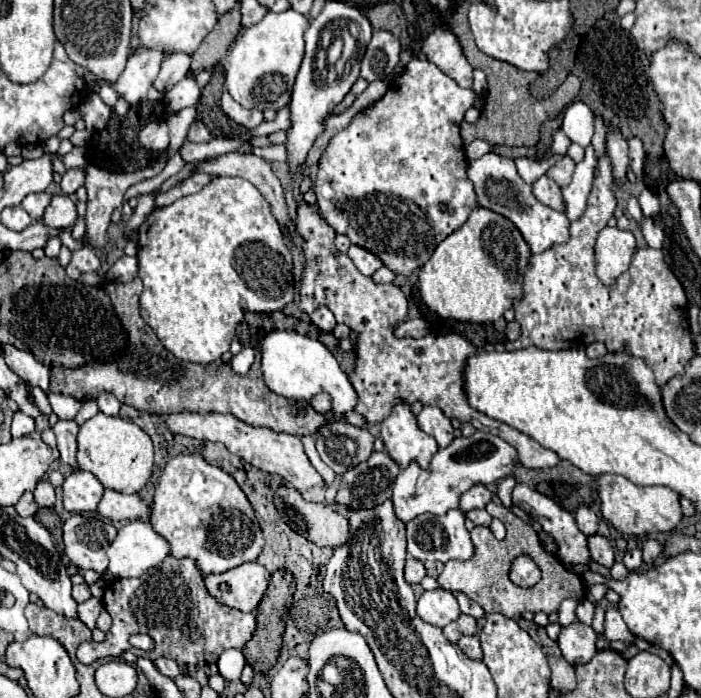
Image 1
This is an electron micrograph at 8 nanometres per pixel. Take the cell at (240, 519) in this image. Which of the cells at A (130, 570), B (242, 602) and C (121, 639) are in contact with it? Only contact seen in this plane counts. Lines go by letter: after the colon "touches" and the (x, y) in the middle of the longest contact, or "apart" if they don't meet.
A: touches (160, 535)
B: touches (231, 568)
C: touches (189, 557)

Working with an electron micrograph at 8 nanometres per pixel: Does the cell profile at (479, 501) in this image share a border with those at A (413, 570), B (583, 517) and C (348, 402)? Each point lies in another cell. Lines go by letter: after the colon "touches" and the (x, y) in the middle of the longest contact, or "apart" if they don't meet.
A: apart
B: apart
C: apart

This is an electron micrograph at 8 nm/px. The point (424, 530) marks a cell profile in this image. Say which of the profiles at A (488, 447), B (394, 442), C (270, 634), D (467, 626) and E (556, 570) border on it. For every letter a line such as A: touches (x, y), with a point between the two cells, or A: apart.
A: touches (431, 513)
B: apart
C: apart
D: apart
E: touches (470, 557)

